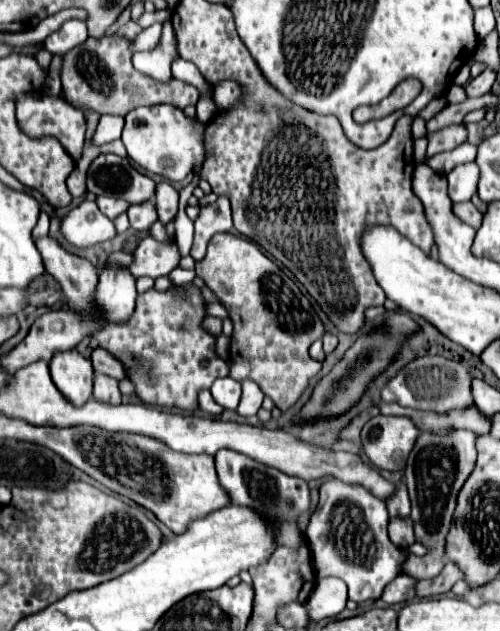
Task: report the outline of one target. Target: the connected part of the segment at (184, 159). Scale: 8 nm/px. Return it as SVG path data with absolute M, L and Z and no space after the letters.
M170 104L144 106L144 108L136 108L136 110L126 114L126 130L122 132L122 142L128 150L128 156L136 164L146 168L148 172L154 172L154 174L168 178L170 182L180 182L192 172L192 168L196 164L204 162L204 158L208 154L208 150L206 150L206 128L208 128L208 122L202 124L196 118L188 118L182 108L172 108Z

